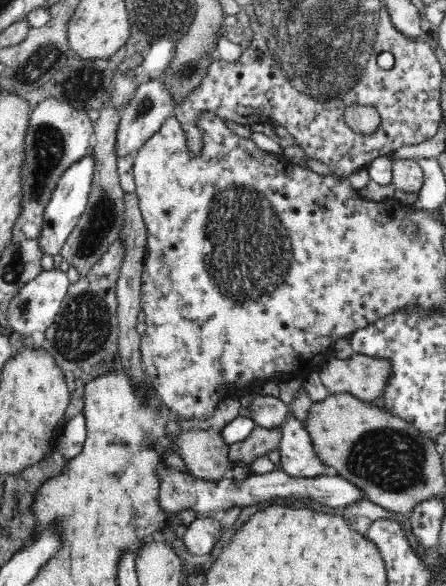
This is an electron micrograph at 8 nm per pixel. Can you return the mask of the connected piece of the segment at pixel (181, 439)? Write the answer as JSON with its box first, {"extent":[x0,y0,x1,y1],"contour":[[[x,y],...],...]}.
{"extent":[175,430,231,482],"contour":[[[198,430],[196,432],[180,432],[175,435],[175,452],[184,460],[187,468],[194,478],[204,480],[205,482],[221,482],[226,478],[231,467],[228,458],[229,446],[222,442],[220,435],[211,437],[206,431]]]}

